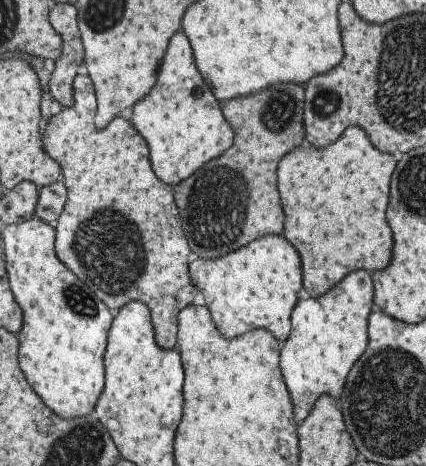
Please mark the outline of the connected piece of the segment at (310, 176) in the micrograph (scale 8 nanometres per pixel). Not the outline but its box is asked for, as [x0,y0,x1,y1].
[277,127,395,297]

